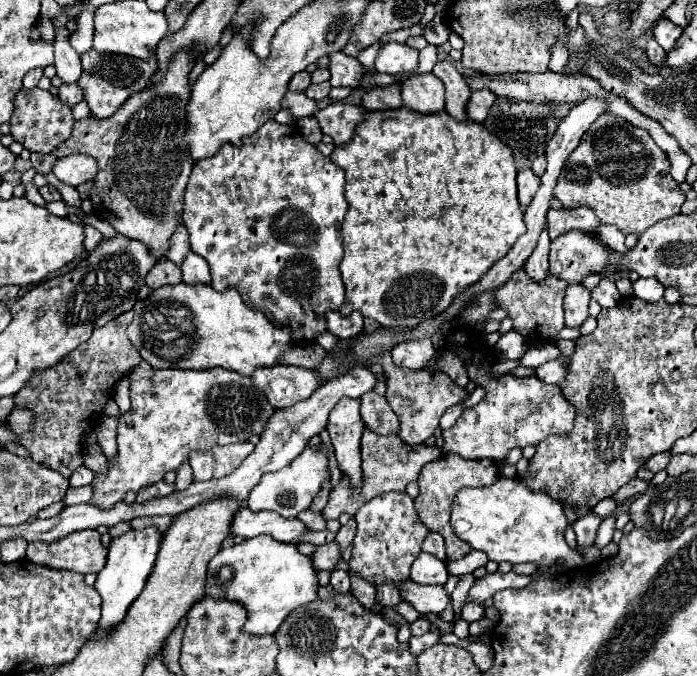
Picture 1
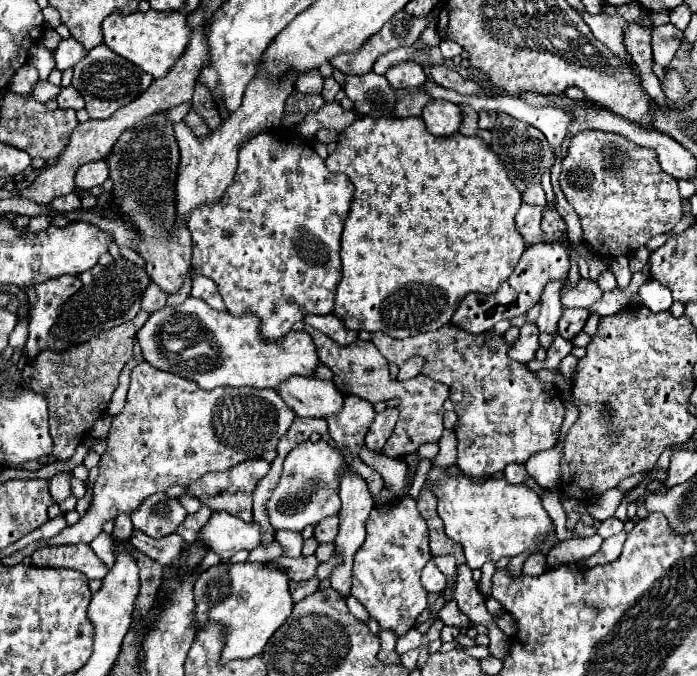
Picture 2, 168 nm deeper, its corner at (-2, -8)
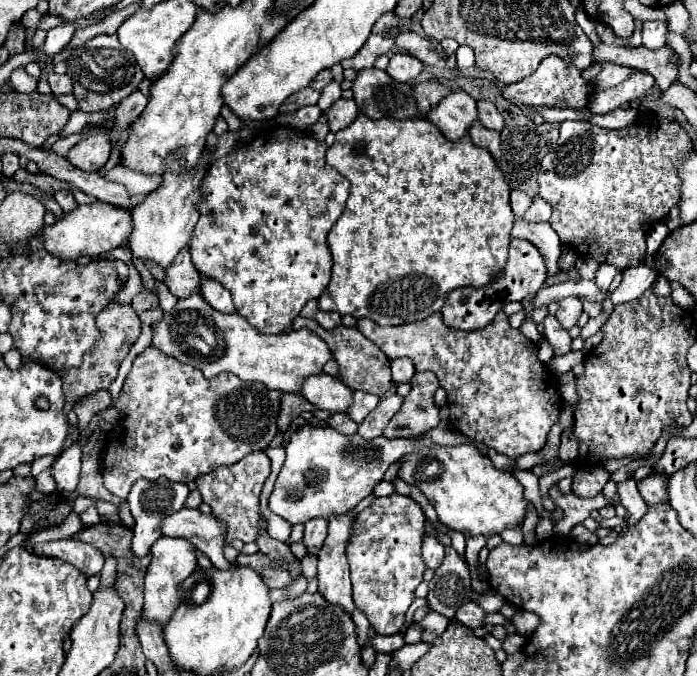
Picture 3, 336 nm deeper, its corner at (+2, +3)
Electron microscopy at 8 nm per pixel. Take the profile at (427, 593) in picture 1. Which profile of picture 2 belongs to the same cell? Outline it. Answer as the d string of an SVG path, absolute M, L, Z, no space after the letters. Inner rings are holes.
M455 600L445 602L445 606L435 614L435 618L441 620L443 624L447 624L447 626L457 626L457 628L467 628L471 624L469 618L457 608Z

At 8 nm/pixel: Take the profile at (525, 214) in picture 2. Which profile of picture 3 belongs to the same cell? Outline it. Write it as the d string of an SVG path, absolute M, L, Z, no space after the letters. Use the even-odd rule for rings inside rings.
M515 219L515 225L511 229L511 237L525 239L533 243L541 255L545 257L545 267L547 267L547 277L553 277L559 273L559 253L561 253L561 241L557 233L547 223L527 223L523 219Z

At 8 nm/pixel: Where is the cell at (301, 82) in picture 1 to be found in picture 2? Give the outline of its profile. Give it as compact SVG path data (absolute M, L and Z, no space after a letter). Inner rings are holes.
M309 72L305 76L299 76L295 88L297 92L303 94L319 94L323 90L323 76L319 72Z

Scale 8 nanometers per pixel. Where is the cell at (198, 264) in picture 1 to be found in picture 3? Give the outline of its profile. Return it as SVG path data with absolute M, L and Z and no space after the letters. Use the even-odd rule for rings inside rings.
M203 279L203 285L201 285L201 295L205 297L205 301L221 311L221 313L235 313L235 307L233 307L233 299L231 299L231 293L221 287L217 281L213 279Z

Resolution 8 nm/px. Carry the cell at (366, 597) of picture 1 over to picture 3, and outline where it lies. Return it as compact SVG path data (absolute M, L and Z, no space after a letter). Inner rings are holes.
M355 609L351 617L353 617L353 623L355 623L355 627L357 627L357 643L359 643L361 649L363 649L365 643L367 643L367 639L369 639L369 621L367 621L367 617L365 617L359 609Z

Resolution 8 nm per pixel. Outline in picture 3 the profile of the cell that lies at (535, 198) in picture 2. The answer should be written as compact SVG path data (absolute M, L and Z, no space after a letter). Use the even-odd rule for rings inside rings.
M511 191L511 211L515 213L515 217L521 217L529 209L531 201L533 199L523 191Z

